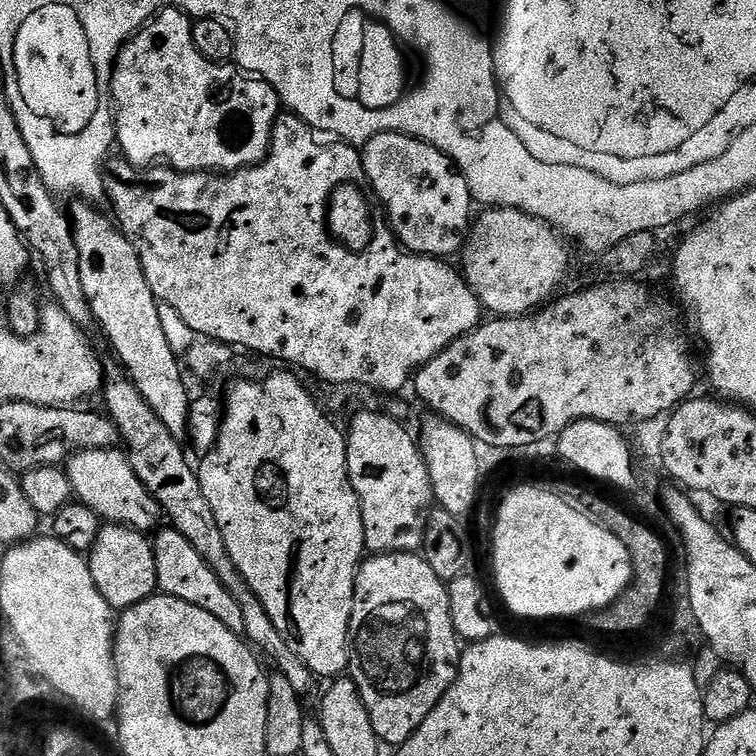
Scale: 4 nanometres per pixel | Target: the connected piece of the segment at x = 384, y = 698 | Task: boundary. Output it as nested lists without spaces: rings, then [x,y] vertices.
[[[416,552],[372,554],[356,571],[354,610],[348,631],[348,672],[358,686],[362,702],[370,714],[374,734],[385,745],[399,746],[413,736],[430,718],[430,710],[450,690],[460,669],[461,641],[450,616],[448,584],[440,580]]]

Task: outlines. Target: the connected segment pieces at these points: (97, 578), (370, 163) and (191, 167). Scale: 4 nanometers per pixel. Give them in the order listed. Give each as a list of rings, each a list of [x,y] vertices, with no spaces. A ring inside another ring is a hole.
[[[105,523],[86,559],[98,594],[106,598],[108,607],[113,610],[134,606],[157,591],[156,559],[152,540],[143,532],[127,528],[125,524]]]
[[[383,132],[370,138],[363,145],[364,175],[367,183],[372,183],[375,199],[382,205],[388,223],[392,225],[392,233],[401,245],[409,252],[417,252],[419,256],[434,256],[437,258],[452,258],[461,251],[468,239],[470,221],[473,219],[472,203],[474,197],[468,181],[456,169],[452,159],[442,150],[430,146],[425,140],[420,140],[415,134],[407,132]]]
[[[166,8],[156,13],[127,44],[121,48],[116,56],[116,65],[112,68],[112,104],[116,110],[116,144],[122,151],[123,159],[135,168],[164,165],[176,169],[177,172],[211,172],[213,174],[227,174],[237,172],[240,168],[253,168],[261,164],[268,157],[268,147],[272,145],[272,127],[276,125],[277,116],[281,115],[282,105],[280,95],[264,80],[251,74],[245,74],[239,67],[231,63],[216,63],[207,60],[199,52],[192,33],[193,17],[178,8]]]

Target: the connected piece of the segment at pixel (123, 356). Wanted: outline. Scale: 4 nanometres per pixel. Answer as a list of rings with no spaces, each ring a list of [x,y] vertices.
[[[88,202],[73,204],[76,205],[70,211],[72,233],[78,246],[82,290],[86,290],[93,321],[97,325],[100,323],[105,338],[116,351],[115,359],[122,365],[128,379],[138,386],[138,392],[146,402],[150,402],[150,408],[158,414],[162,426],[166,426],[176,440],[183,441],[188,435],[188,415],[193,397],[188,396],[181,357],[170,350],[170,342],[162,331],[161,303],[150,290],[150,282],[146,282],[139,247],[117,229],[109,217],[108,221],[96,209],[99,207]]]

